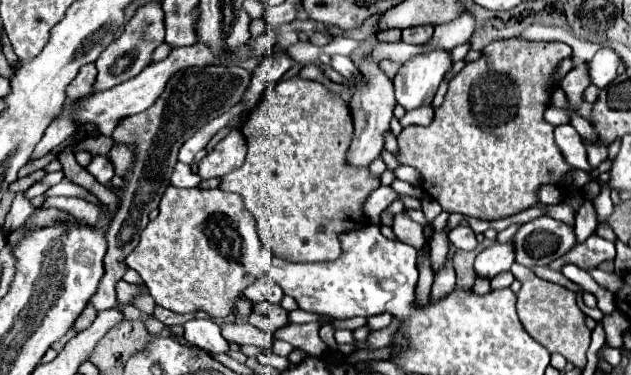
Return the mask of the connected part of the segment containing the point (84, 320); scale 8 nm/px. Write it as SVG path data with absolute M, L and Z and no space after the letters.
M88 303L86 309L80 313L80 317L74 322L73 328L77 332L84 331L84 329L88 329L92 325L94 319L96 319L96 309L90 307L90 303Z

